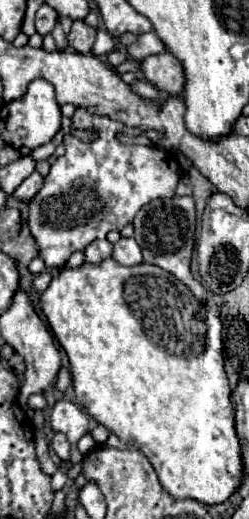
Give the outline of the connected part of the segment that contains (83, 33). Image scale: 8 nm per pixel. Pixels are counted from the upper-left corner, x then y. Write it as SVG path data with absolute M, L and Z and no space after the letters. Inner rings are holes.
M75 20L73 26L71 26L71 32L67 36L67 44L69 48L73 48L75 52L81 52L81 54L91 54L91 48L95 44L95 36L97 36L97 30L87 26L85 22L81 20Z

